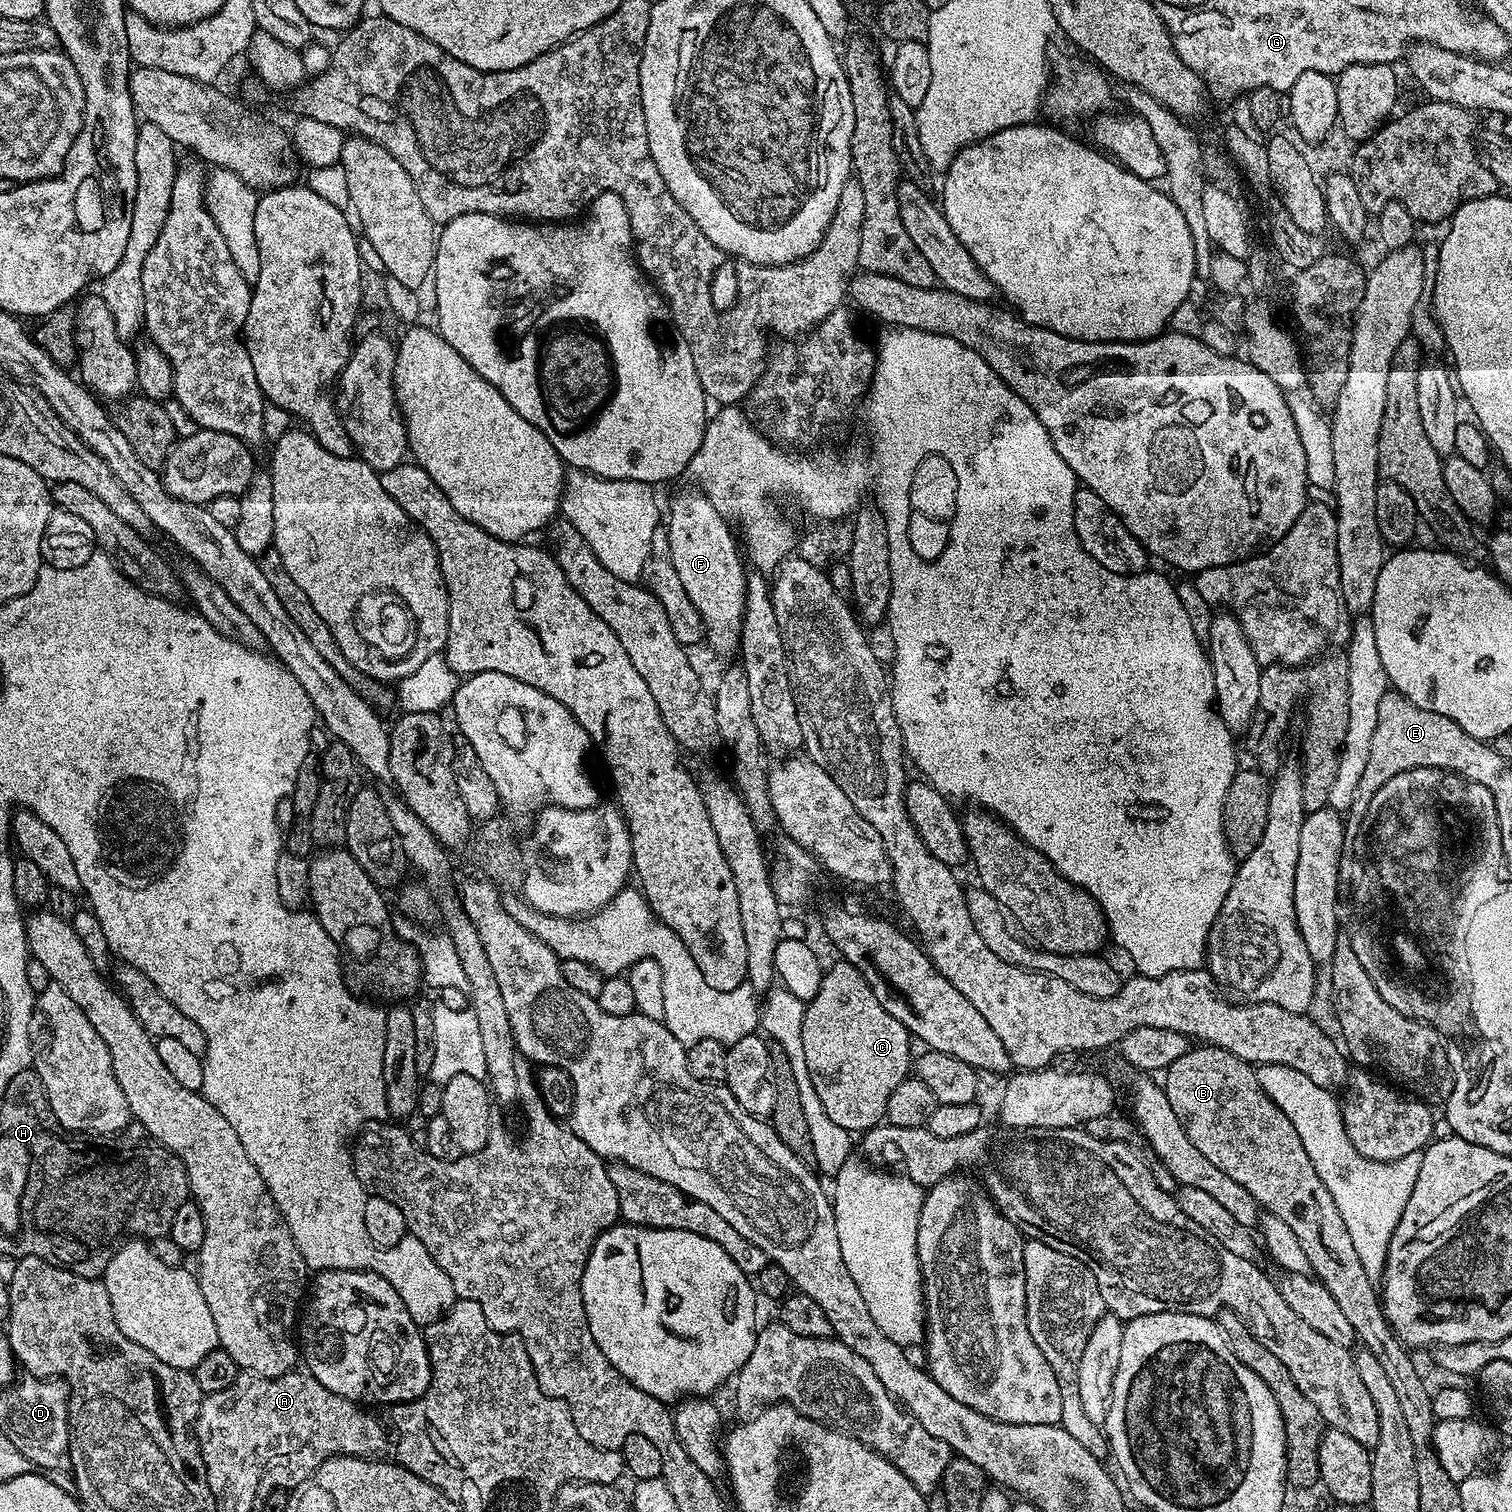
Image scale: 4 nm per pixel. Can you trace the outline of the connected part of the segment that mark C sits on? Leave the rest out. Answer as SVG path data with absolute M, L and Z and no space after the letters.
M837 959L832 969L820 977L818 994L804 1006L802 1018L802 1050L806 1054L806 1067L810 1069L810 1082L818 1090L818 1098L830 1114L830 1122L838 1122L847 1132L863 1134L877 1127L886 1117L886 1102L898 1090L903 1080L909 1079L914 1064L913 1037L907 1026L898 1022L874 994L872 985L852 964Z

